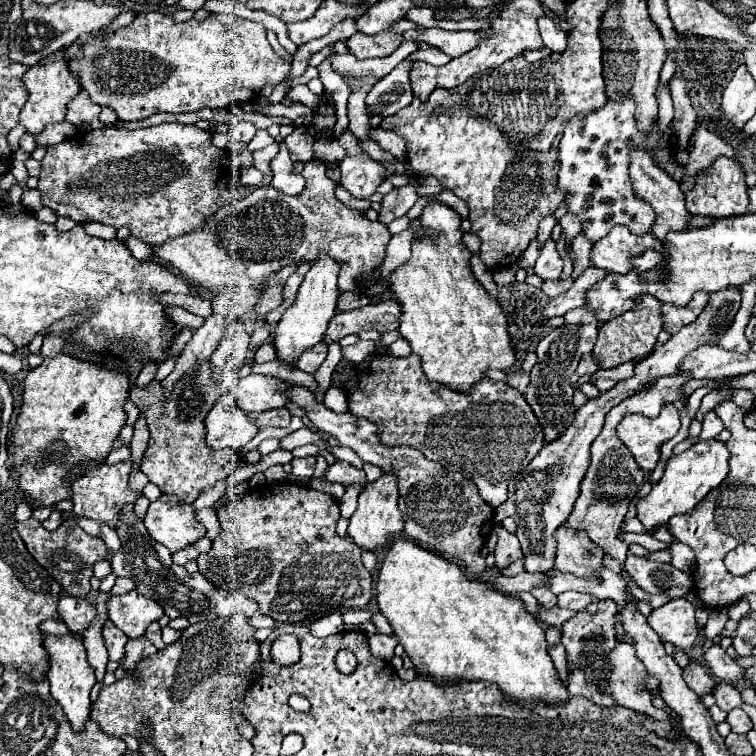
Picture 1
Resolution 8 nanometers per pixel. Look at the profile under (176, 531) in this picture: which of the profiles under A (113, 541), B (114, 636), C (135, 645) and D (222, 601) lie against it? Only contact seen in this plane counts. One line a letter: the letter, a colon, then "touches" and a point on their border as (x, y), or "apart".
A: apart
B: apart
C: apart
D: touches (155, 539)

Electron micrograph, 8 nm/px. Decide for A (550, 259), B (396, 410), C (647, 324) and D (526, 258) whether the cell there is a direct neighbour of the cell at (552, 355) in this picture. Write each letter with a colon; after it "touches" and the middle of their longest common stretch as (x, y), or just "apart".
A: apart
B: touches (535, 415)
C: touches (596, 338)
D: apart

